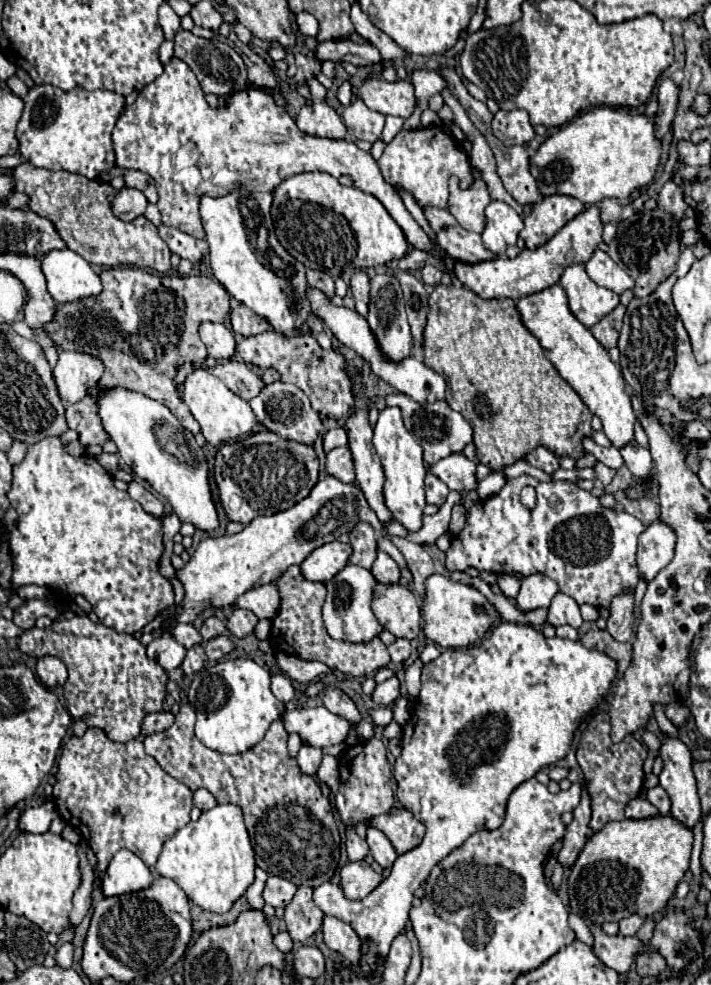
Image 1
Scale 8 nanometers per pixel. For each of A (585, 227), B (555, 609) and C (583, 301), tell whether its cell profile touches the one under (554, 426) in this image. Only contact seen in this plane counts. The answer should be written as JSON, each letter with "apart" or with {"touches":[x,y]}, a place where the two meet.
{"A":{"touches":[477,293]},"B":"apart","C":"apart"}

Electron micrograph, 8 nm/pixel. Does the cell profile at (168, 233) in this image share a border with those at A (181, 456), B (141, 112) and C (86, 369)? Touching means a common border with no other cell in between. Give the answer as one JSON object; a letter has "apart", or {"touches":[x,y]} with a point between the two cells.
{"A":"apart","B":{"touches":[182,231]},"C":"apart"}

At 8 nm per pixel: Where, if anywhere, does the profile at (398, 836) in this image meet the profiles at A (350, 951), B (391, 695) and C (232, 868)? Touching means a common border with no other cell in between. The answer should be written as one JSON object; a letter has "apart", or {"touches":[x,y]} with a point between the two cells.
{"A":"apart","B":"apart","C":"apart"}

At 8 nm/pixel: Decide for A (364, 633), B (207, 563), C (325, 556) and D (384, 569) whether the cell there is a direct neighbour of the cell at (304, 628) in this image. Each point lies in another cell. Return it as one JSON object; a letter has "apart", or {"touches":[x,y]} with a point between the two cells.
{"A":{"touches":[326,628]},"B":{"touches":[286,570]},"C":{"touches":[308,579]},"D":"apart"}

